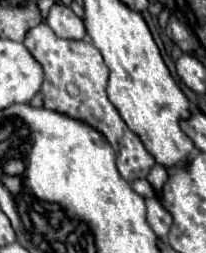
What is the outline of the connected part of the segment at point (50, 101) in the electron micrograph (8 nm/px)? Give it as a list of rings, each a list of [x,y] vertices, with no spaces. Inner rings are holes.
[[[41,23],[27,33],[23,45],[31,51],[31,55],[41,63],[41,67],[45,71],[45,81],[41,87],[43,107],[63,113],[71,119],[77,119],[77,121],[97,129],[99,133],[103,133],[117,153],[117,169],[123,175],[123,179],[133,183],[135,179],[147,177],[147,173],[155,165],[155,159],[147,153],[147,149],[143,147],[139,137],[125,125],[125,121],[121,119],[115,105],[107,99],[105,89],[107,89],[109,71],[107,71],[107,65],[103,63],[103,57],[99,55],[99,51],[95,51],[93,43],[89,43],[85,39],[83,41],[59,39],[47,23]],[[69,85],[73,85],[77,91],[69,91]]]

